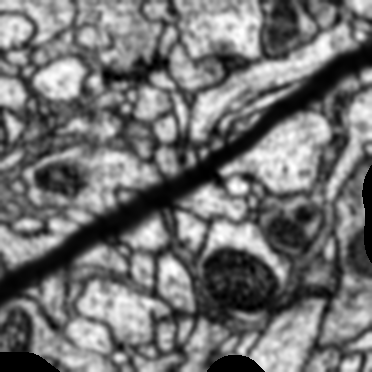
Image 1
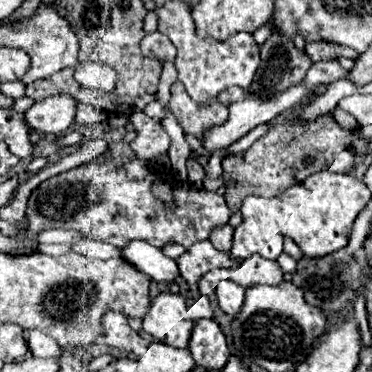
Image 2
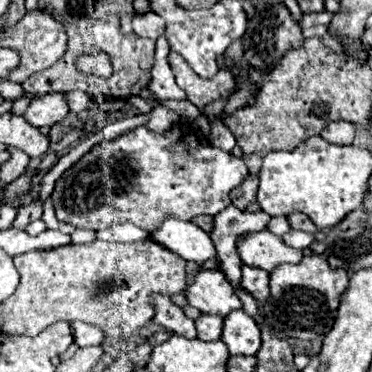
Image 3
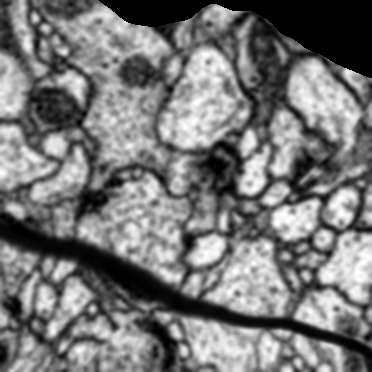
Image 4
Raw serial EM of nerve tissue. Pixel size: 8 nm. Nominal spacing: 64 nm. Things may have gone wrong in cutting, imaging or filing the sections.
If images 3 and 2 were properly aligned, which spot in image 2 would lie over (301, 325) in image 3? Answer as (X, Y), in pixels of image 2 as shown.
(272, 353)

